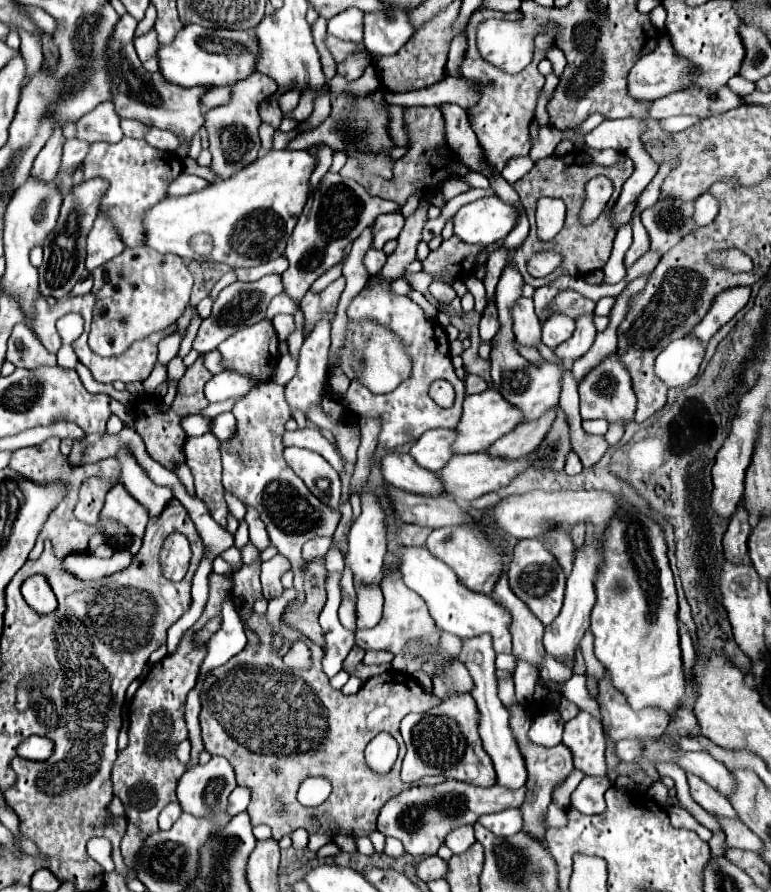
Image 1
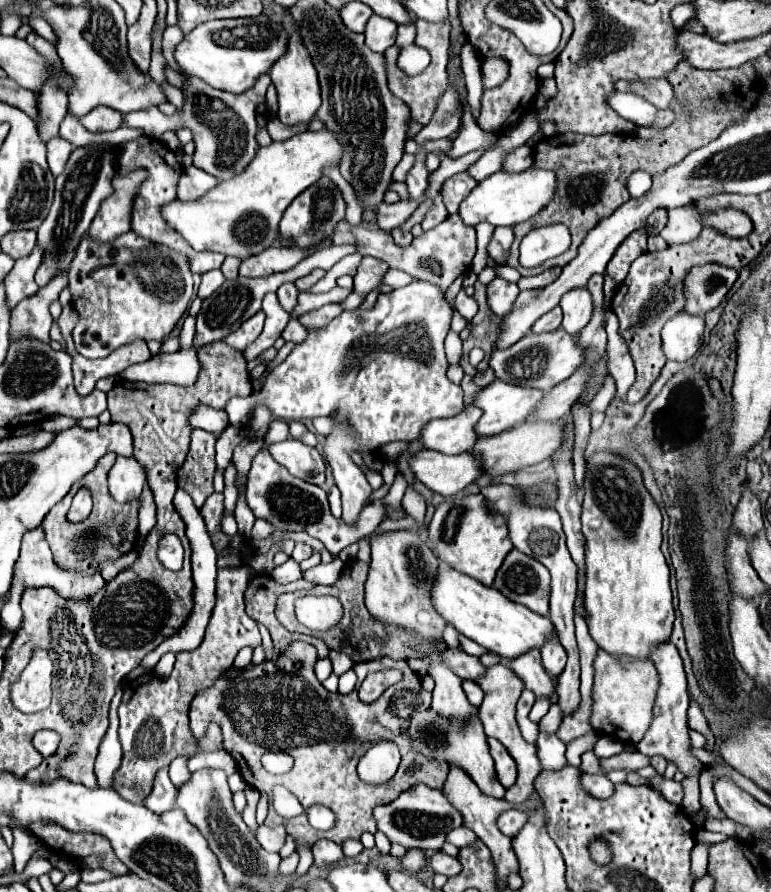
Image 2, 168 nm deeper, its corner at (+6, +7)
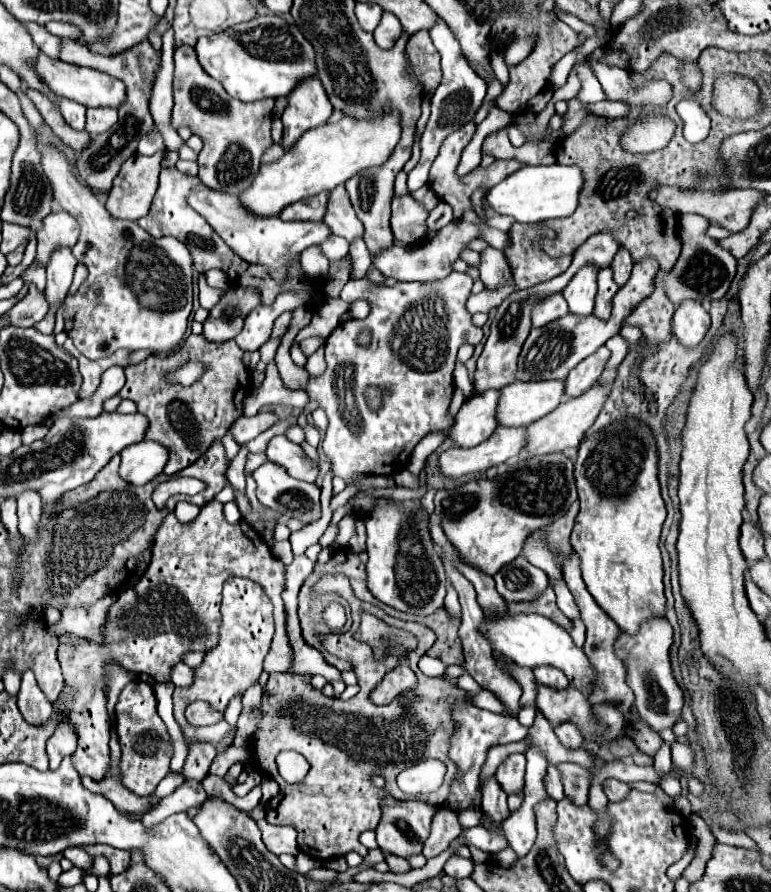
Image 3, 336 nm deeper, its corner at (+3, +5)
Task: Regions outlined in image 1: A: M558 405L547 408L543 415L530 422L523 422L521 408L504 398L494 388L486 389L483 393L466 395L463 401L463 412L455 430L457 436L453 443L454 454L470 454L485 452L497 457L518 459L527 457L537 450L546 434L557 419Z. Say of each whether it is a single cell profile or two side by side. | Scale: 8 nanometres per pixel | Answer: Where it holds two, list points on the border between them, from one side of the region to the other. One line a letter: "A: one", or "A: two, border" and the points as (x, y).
A: two, border (522, 422), (498, 438), (484, 451)

